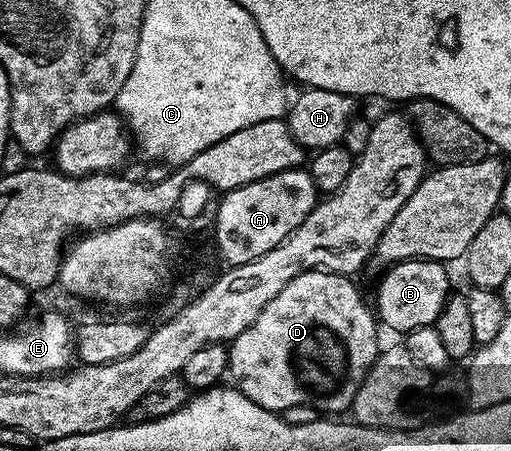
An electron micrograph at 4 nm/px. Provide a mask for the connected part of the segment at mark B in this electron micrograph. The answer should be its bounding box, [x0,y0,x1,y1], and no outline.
[374,259,450,335]

